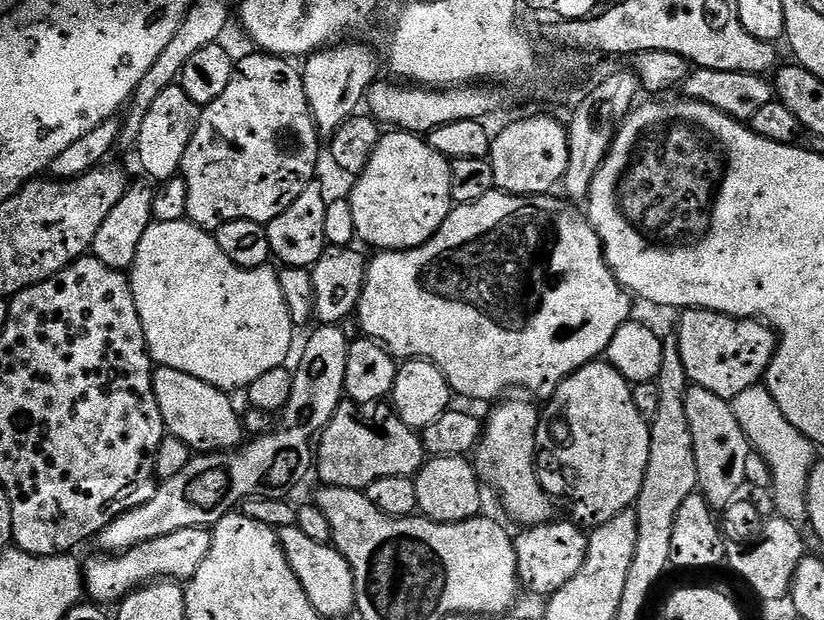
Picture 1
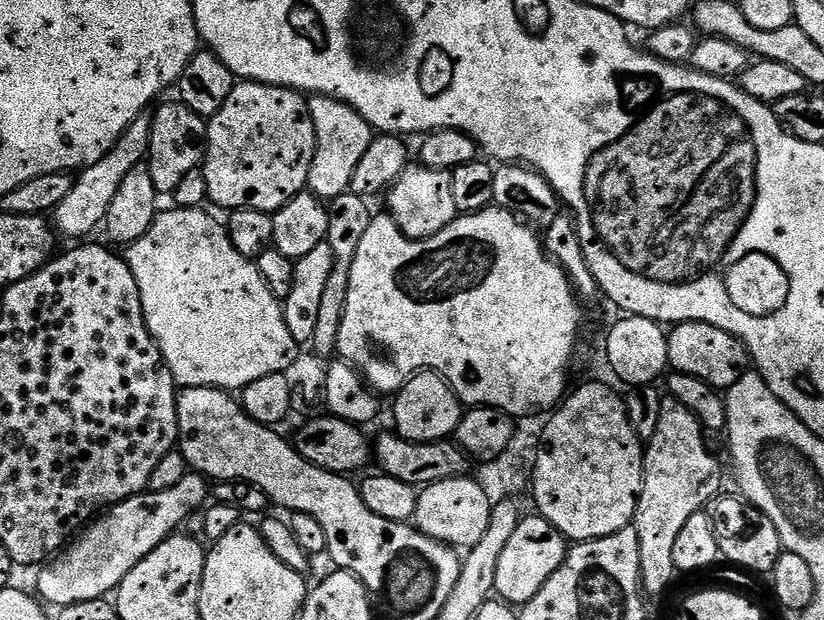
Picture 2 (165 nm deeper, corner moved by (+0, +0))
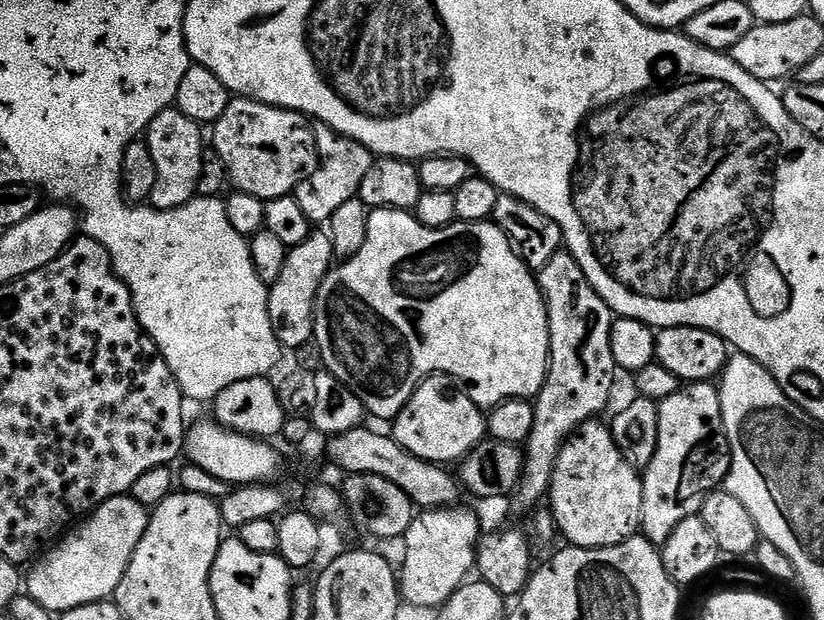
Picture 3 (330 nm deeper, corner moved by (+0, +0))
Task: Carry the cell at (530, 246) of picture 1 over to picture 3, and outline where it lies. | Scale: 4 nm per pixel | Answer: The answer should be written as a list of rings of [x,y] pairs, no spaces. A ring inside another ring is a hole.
[[[377,208],[369,211],[366,221],[366,242],[358,254],[337,263],[322,282],[316,299],[316,321],[314,322],[314,348],[320,351],[323,371],[328,372],[338,382],[346,385],[360,399],[365,413],[380,420],[395,421],[396,415],[404,409],[408,399],[423,380],[443,374],[451,376],[466,389],[469,398],[481,410],[491,410],[504,400],[526,400],[536,397],[542,390],[548,376],[548,308],[533,269],[524,265],[522,258],[513,250],[506,234],[495,224],[465,224],[453,222],[444,228],[428,228],[412,212],[399,212],[393,208]]]

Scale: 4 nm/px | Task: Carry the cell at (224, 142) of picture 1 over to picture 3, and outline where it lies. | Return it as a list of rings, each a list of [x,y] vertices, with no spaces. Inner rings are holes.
[[[229,99],[222,118],[211,125],[210,144],[216,155],[222,158],[229,181],[233,185],[236,183],[235,187],[239,191],[254,194],[254,198],[265,202],[293,195],[299,184],[307,180],[316,169],[316,139],[312,136],[309,121],[299,112],[291,112],[289,108],[275,108],[273,104],[263,104],[257,100]]]

